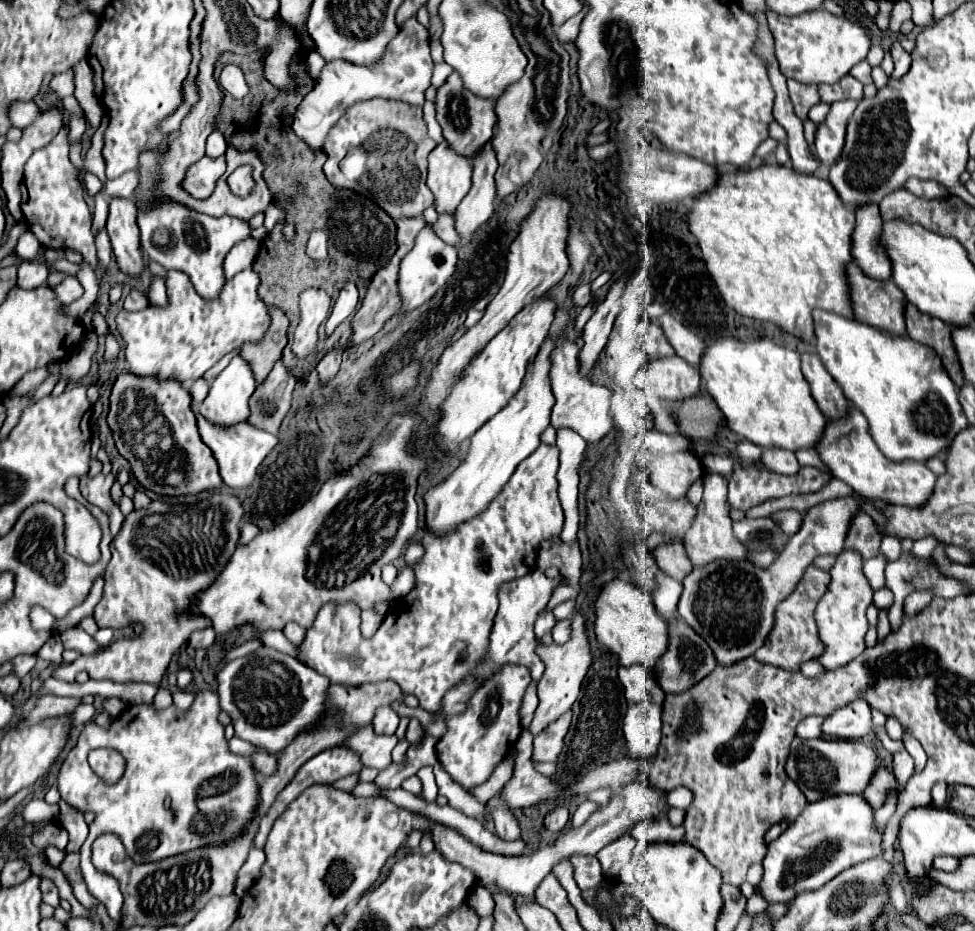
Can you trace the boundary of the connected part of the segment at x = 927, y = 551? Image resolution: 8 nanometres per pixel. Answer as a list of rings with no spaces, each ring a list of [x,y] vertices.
[[[933,536],[915,541],[911,552],[919,558],[931,558],[934,548],[938,545],[938,541]]]

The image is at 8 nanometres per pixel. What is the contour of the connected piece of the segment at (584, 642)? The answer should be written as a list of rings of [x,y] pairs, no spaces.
[[[574,614],[572,618],[572,638],[558,646],[558,644],[552,644],[552,646],[542,646],[538,642],[538,650],[536,654],[540,656],[540,660],[546,664],[546,670],[538,682],[538,698],[540,698],[540,704],[534,712],[534,720],[530,724],[530,734],[532,736],[538,736],[546,726],[550,726],[556,716],[564,714],[566,710],[572,708],[572,704],[576,702],[578,694],[580,694],[580,684],[582,684],[582,678],[586,676],[590,664],[592,664],[592,656],[590,656],[590,646],[588,646],[588,638],[584,634],[584,618],[580,614]]]

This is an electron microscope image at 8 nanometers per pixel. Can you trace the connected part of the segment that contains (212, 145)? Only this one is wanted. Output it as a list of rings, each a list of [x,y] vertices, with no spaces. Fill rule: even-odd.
[[[212,132],[210,136],[208,136],[208,142],[206,142],[206,154],[208,154],[208,158],[218,158],[218,156],[222,156],[224,152],[226,152],[226,140],[224,140],[224,136],[220,134],[220,132]]]

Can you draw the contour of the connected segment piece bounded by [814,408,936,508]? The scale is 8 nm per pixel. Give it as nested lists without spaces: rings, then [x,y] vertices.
[[[848,408],[848,416],[842,422],[828,420],[822,438],[818,440],[814,448],[820,460],[826,464],[826,468],[832,472],[832,476],[846,482],[860,496],[880,498],[890,504],[902,504],[910,508],[924,506],[924,502],[932,496],[936,476],[926,468],[926,464],[920,464],[914,460],[904,460],[904,462],[888,460],[870,438],[868,422],[860,410],[856,410],[856,416],[854,416],[852,408]]]

